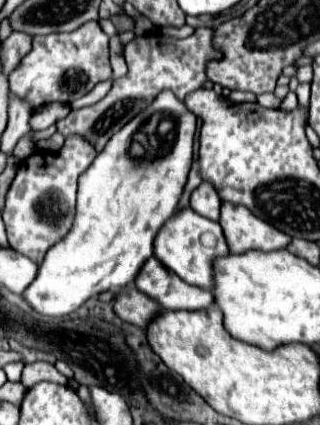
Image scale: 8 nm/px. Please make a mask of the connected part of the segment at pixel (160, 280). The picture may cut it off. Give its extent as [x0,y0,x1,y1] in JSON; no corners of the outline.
[135,256,215,310]

